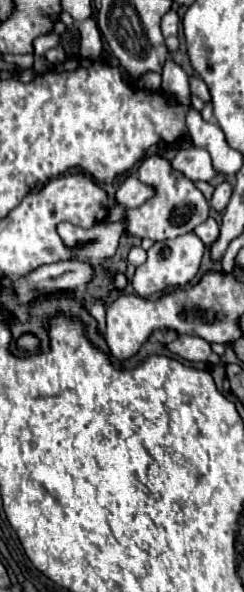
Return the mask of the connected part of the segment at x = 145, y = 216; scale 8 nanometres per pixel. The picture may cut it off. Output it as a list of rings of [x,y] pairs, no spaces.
[[[151,155],[141,161],[137,169],[137,179],[149,187],[155,189],[155,195],[147,199],[141,207],[137,209],[127,209],[127,207],[111,207],[109,215],[105,217],[105,223],[123,223],[123,231],[127,237],[139,237],[139,239],[151,239],[151,241],[161,241],[161,239],[175,239],[179,235],[191,233],[199,223],[207,221],[209,217],[209,203],[203,197],[203,193],[189,181],[181,171],[175,171],[171,167],[171,161],[159,155]]]

